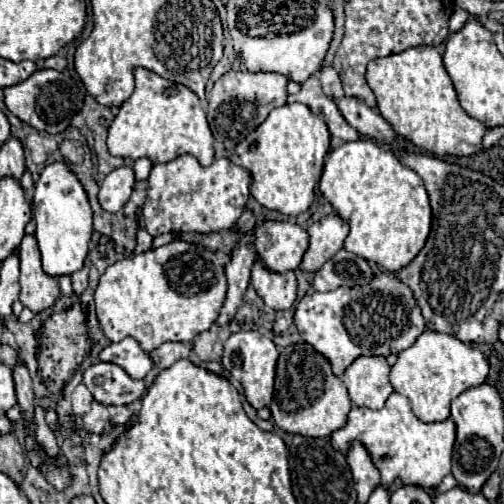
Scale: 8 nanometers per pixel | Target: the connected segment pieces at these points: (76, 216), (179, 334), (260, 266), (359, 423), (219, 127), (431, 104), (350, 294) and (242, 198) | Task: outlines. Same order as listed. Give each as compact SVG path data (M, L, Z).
M53 162L43 168L33 194L33 218L37 222L35 238L41 250L43 272L59 278L63 274L71 276L73 272L81 270L89 254L89 240L93 232L91 206L81 182L65 162Z
M177 238L161 248L131 254L111 264L99 278L99 286L95 290L95 306L99 326L111 342L121 342L123 338L131 336L145 352L151 352L163 342L189 342L197 334L205 332L217 320L225 302L225 292L227 278L223 258L217 252L203 248L201 244Z
M255 260L251 268L251 284L265 304L273 310L287 310L293 306L297 296L295 272L273 272L261 260Z
M393 392L381 410L353 406L349 412L347 426L331 434L331 446L341 454L347 454L353 442L361 442L371 454L373 464L381 472L383 488L389 488L389 484L397 478L405 486L413 484L423 488L435 488L449 474L451 452L455 444L455 428L451 418L433 424L419 422L413 416L409 400Z
M229 70L213 86L209 96L207 120L217 142L225 146L227 152L233 152L249 132L253 132L273 108L287 102L287 78L277 72L247 72L247 70Z
M417 46L417 48L409 48L405 52L399 54L391 54L385 58L375 58L367 64L367 84L373 90L375 98L377 98L377 108L381 112L381 116L393 126L393 130L403 136L405 140L409 140L411 144L419 146L419 148L427 148L427 154L433 156L471 156L475 152L481 150L481 138L485 136L487 128L471 118L459 104L453 82L443 66L441 54L433 48L433 46Z
M381 272L375 274L369 286L371 288L337 288L331 292L307 292L297 304L295 326L301 338L313 348L317 348L317 352L321 352L325 358L329 358L335 376L341 376L345 368L359 356L399 354L401 350L409 348L417 340L417 336L425 330L425 322L421 310L415 304L413 292L405 284L401 284L401 280Z
M183 154L171 162L155 164L147 182L149 186L143 204L143 220L151 236L165 232L209 234L231 230L235 226L249 198L251 176L241 166L235 166L225 158L213 160L209 168L201 168L193 156Z

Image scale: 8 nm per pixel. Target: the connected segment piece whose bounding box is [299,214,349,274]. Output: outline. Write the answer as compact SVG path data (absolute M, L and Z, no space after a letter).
M329 214L307 228L309 248L299 264L301 272L317 272L327 260L331 260L341 248L349 234L349 226L337 216Z

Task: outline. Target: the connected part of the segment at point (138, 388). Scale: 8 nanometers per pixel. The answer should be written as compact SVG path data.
M95 362L83 374L83 382L93 398L103 404L131 404L145 392L145 380L133 380L121 366L109 362Z

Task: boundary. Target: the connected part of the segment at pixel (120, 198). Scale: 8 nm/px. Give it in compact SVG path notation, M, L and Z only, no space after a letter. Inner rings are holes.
M131 166L115 168L99 186L99 202L107 212L119 212L129 200L135 184L135 174Z

